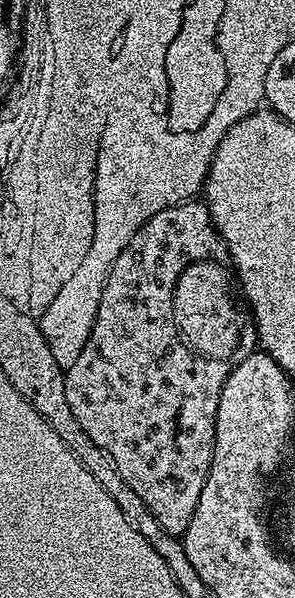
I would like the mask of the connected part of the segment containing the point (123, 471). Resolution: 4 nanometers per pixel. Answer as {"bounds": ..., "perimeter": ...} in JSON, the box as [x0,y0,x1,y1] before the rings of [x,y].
{"bounds":[64,200,238,536],"perimeter":[[[189,200],[164,211],[170,212],[170,268],[152,268],[152,318],[140,318],[140,234],[134,232],[109,270],[97,319],[78,360],[64,371],[64,383],[66,404],[70,404],[74,420],[82,424],[82,432],[108,455],[113,470],[138,492],[154,520],[158,520],[168,534],[183,536],[186,528],[190,528],[194,508],[198,508],[198,496],[202,496],[202,484],[206,484],[210,472],[218,396],[222,396],[222,384],[228,379],[224,370],[220,370],[220,374],[212,370],[210,360],[196,362],[196,358],[180,346],[184,342],[184,326],[192,326],[192,322],[196,322],[196,326],[216,326],[220,310],[234,306],[238,300],[234,294],[236,280],[232,260],[207,205],[200,200]]]}

